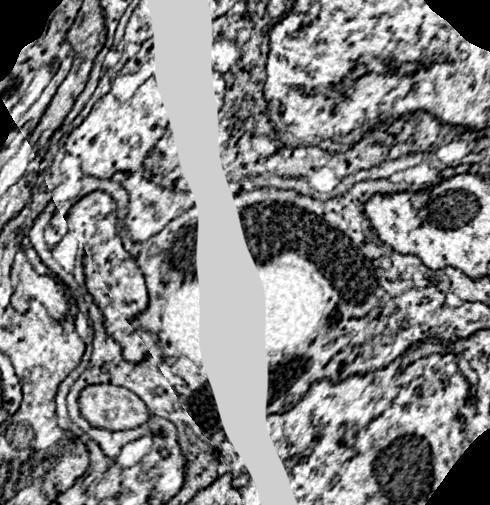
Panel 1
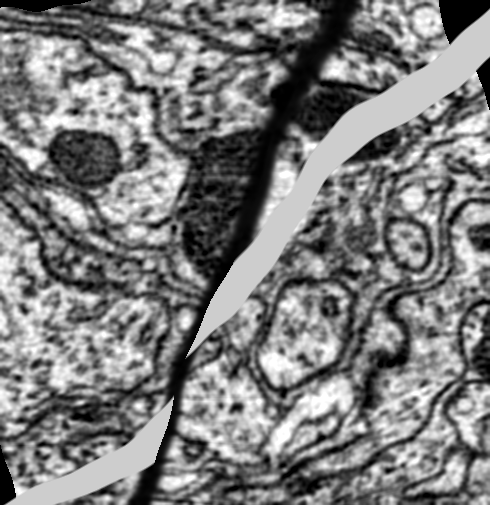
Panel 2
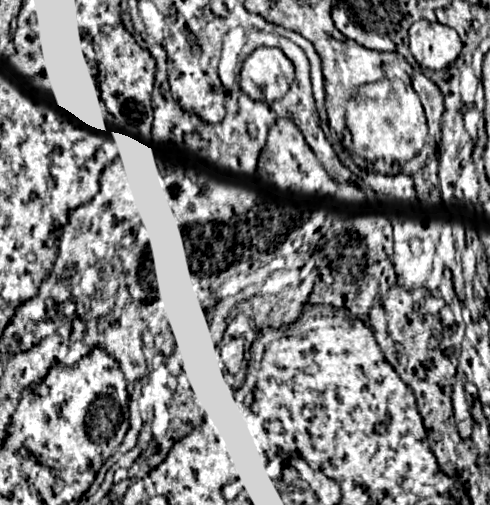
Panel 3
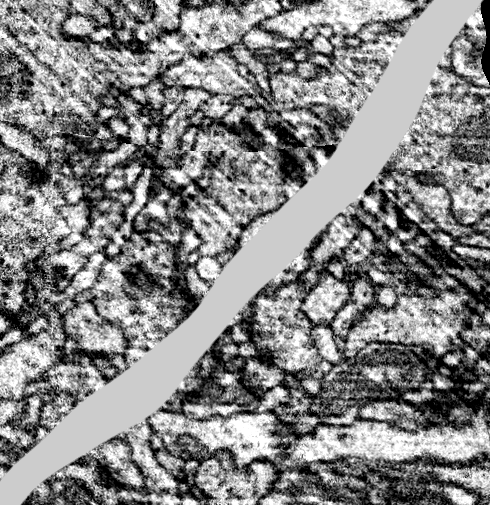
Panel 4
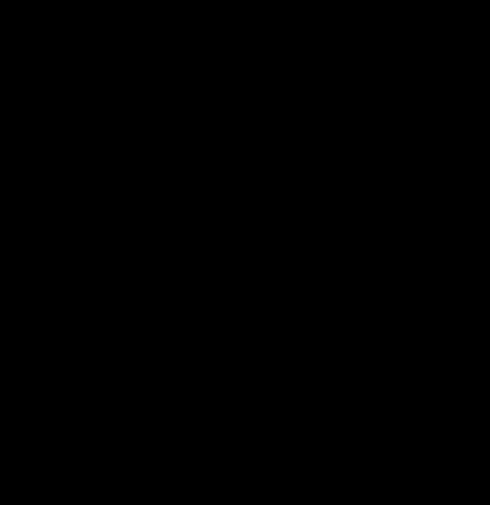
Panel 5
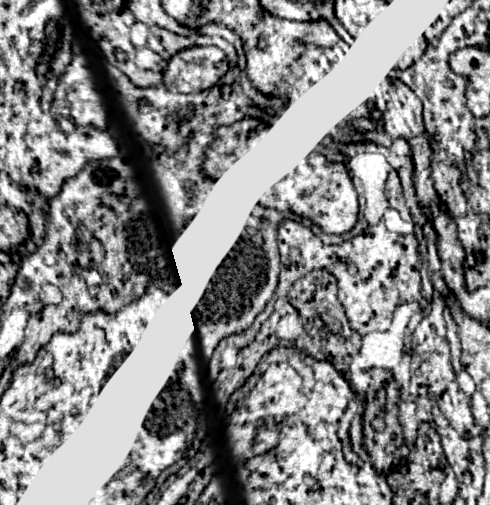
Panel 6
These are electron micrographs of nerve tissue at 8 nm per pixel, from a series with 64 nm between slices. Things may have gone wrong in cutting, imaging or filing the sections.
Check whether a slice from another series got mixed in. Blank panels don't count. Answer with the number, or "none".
4

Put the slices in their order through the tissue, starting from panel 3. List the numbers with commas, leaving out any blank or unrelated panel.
3, 1, 6, 2

